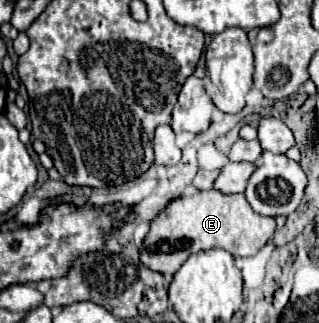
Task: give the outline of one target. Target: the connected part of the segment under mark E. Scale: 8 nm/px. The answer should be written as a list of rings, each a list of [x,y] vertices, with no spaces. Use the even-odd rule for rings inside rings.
[[[216,189],[200,191],[192,197],[174,199],[164,213],[160,213],[150,227],[150,233],[144,241],[142,249],[142,263],[164,275],[174,275],[182,263],[204,249],[226,249],[234,257],[250,257],[256,255],[268,239],[272,239],[276,223],[272,217],[262,217],[252,211],[250,203],[242,193],[226,195]]]

